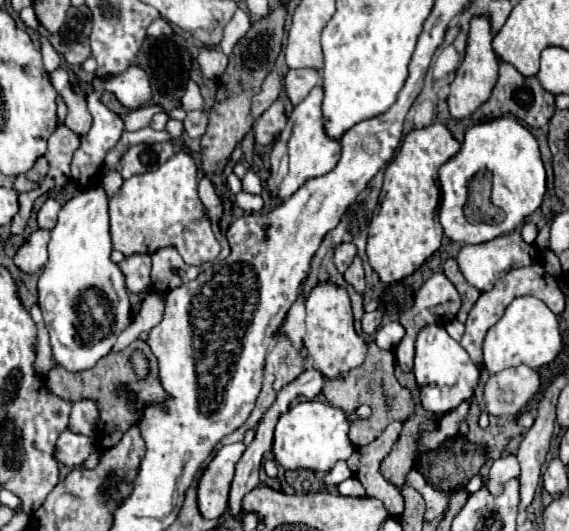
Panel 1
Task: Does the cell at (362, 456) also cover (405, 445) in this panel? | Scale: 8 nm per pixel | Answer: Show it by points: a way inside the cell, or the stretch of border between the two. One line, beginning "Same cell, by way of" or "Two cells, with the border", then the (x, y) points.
Two cells, with the border (402, 488), (383, 477), (383, 474), (380, 472), (380, 464), (391, 452), (395, 441), (397, 441), (401, 434), (404, 423)

